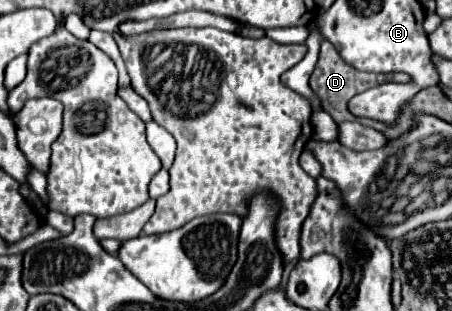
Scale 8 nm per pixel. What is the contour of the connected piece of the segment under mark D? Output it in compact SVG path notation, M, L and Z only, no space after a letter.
M322 39L318 63L316 63L316 67L314 67L314 73L310 75L310 89L318 95L318 99L320 99L320 103L322 103L322 109L324 109L326 113L330 113L336 123L352 121L352 119L354 119L354 115L348 111L348 101L350 101L354 95L358 95L358 93L362 93L362 91L374 87L374 85L380 85L380 83L384 83L384 81L390 81L390 73L388 73L388 75L360 73L360 71L356 71L354 67L350 67L346 61L342 61L342 57L338 55L336 47L334 47L328 39Z

